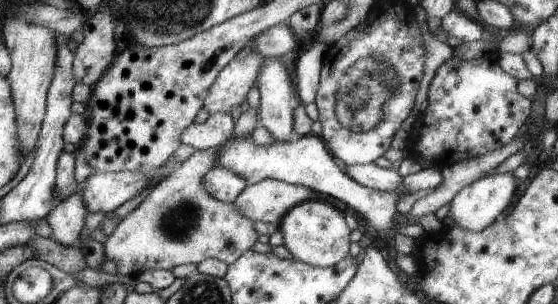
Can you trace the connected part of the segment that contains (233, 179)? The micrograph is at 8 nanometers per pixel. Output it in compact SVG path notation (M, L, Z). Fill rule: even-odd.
M222 167L208 169L201 178L202 188L217 201L232 203L247 185L245 180Z

